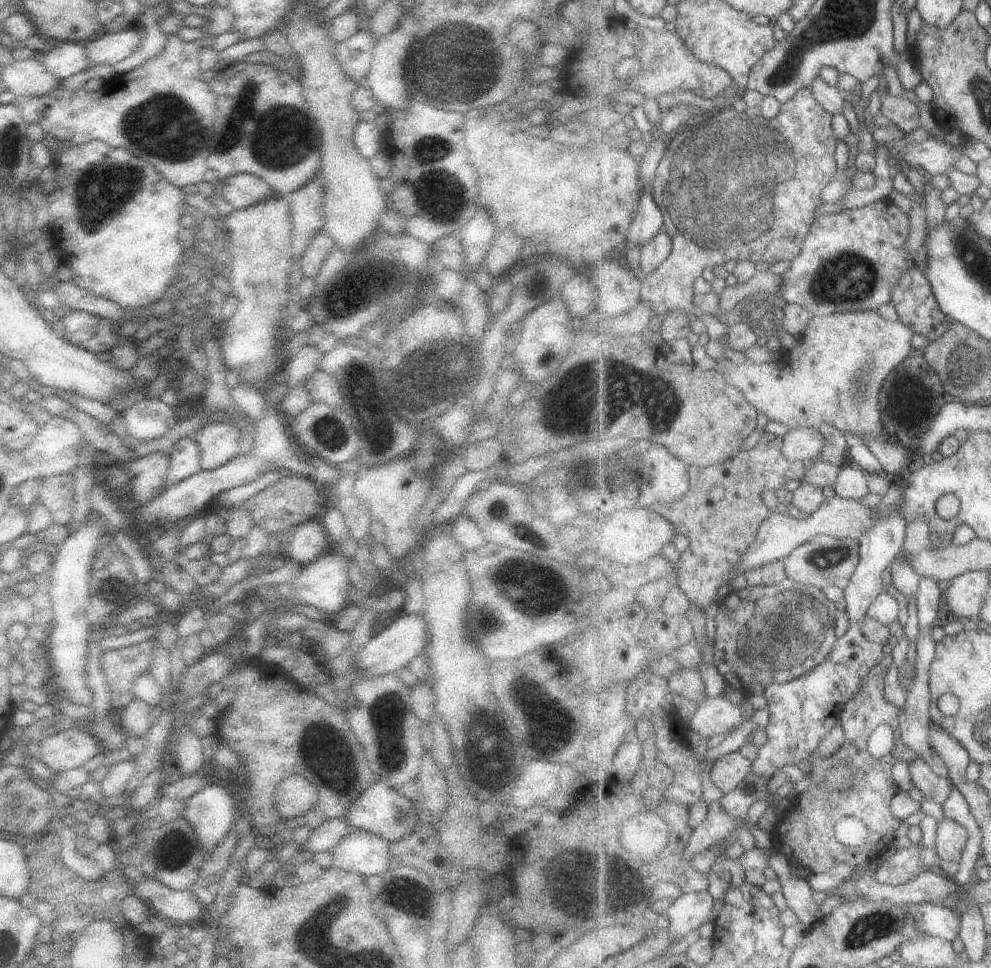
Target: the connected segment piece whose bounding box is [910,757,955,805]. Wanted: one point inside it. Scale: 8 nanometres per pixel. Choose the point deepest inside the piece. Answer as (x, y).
(936, 788)

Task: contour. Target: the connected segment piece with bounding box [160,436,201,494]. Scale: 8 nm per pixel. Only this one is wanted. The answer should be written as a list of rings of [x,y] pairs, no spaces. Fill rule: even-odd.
[[[195,436],[184,437],[174,446],[170,452],[171,462],[169,472],[160,494],[164,494],[168,488],[180,484],[201,470],[201,454]]]

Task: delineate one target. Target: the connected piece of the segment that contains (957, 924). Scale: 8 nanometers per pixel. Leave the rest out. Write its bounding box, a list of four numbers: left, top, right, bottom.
[910,903,962,942]

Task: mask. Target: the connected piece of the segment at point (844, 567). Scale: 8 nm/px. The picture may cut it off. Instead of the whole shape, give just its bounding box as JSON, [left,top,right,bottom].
[786,534,861,589]

